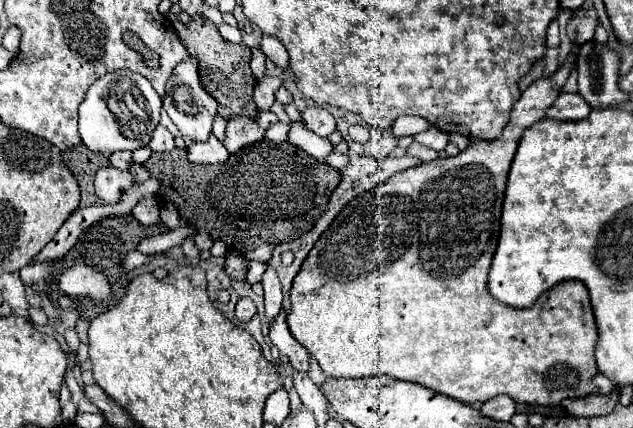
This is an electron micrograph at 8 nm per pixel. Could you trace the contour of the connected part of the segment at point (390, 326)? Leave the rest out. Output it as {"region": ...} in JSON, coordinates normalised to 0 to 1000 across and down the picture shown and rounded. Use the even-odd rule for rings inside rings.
{"region":[[[899,131],[896,145],[874,178],[842,192],[823,220],[823,229],[814,238],[814,248],[807,257],[807,280],[795,299],[795,313],[785,327],[779,327],[779,332],[744,327],[741,346],[725,355],[719,369],[690,369],[684,379],[668,379],[662,388],[643,393],[643,397],[618,411],[615,421],[599,430],[592,444],[573,449],[564,463],[558,463],[536,495],[536,505],[526,514],[526,523],[507,547],[507,556],[501,561],[501,570],[494,575],[494,584],[488,589],[485,607],[479,612],[472,640],[463,654],[460,724],[453,734],[453,762],[457,762],[460,780],[463,780],[463,790],[479,813],[485,813],[485,822],[504,846],[504,855],[510,860],[513,879],[526,879],[526,883],[577,883],[577,879],[608,874],[608,879],[621,879],[621,883],[630,883],[630,888],[646,888],[646,893],[668,897],[668,902],[675,902],[675,907],[681,907],[681,911],[687,911],[687,916],[694,916],[700,925],[709,925],[709,930],[735,939],[735,944],[741,944],[741,939],[766,939],[766,935],[782,930],[788,921],[801,921],[817,944],[877,949],[893,930],[918,930],[918,925],[943,921],[943,902],[934,893],[934,883],[940,883],[946,874],[943,850],[940,850],[940,832],[937,832],[937,818],[940,818],[940,804],[943,804],[943,762],[940,762],[940,738],[937,738],[930,682],[927,682],[921,659],[896,654],[896,659],[877,668],[870,682],[858,687],[858,696],[842,720],[823,720],[823,724],[791,710],[788,701],[782,701],[773,687],[773,673],[769,673],[769,636],[776,626],[776,607],[779,607],[785,561],[788,561],[788,533],[791,533],[788,514],[791,514],[791,491],[795,491],[801,407],[804,407],[810,364],[817,355],[820,327],[823,327],[826,308],[836,294],[842,294],[845,285],[861,276],[861,257],[883,224],[889,196],[899,182],[899,168],[902,168],[905,150],[908,150],[908,131]],[[577,589],[630,589],[630,598],[627,598],[627,607],[621,617],[615,617],[611,626],[605,626],[599,636],[586,636],[580,645],[567,640],[567,645],[558,645],[558,650],[542,645],[542,636],[577,636]]]}

